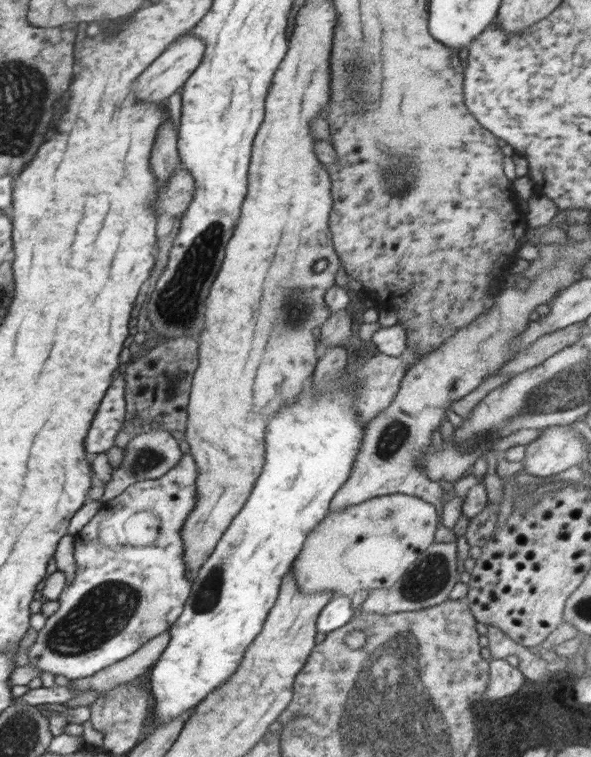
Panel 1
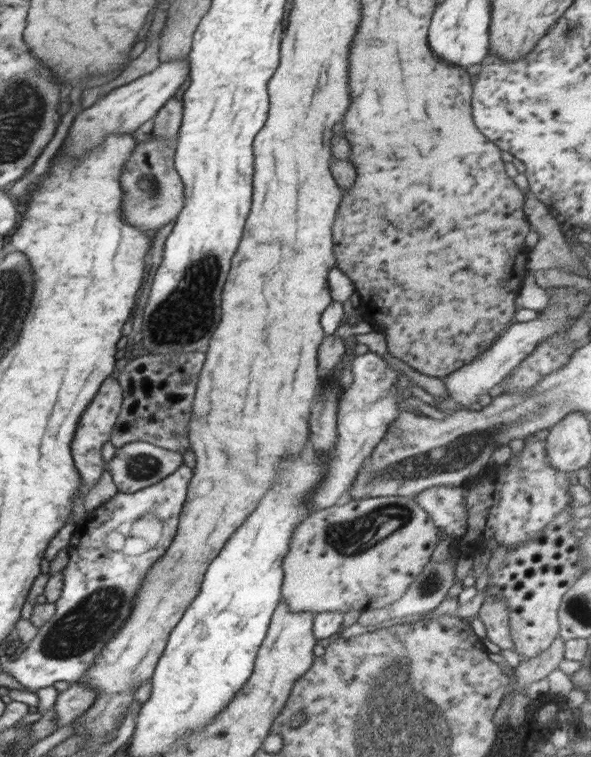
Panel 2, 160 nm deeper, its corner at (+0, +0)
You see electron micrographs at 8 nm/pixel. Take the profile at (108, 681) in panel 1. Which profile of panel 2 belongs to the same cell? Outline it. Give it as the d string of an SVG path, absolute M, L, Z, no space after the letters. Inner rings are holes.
M81 682L72 683L68 689L59 692L54 705L58 728L70 724L85 713L94 699L95 690Z

